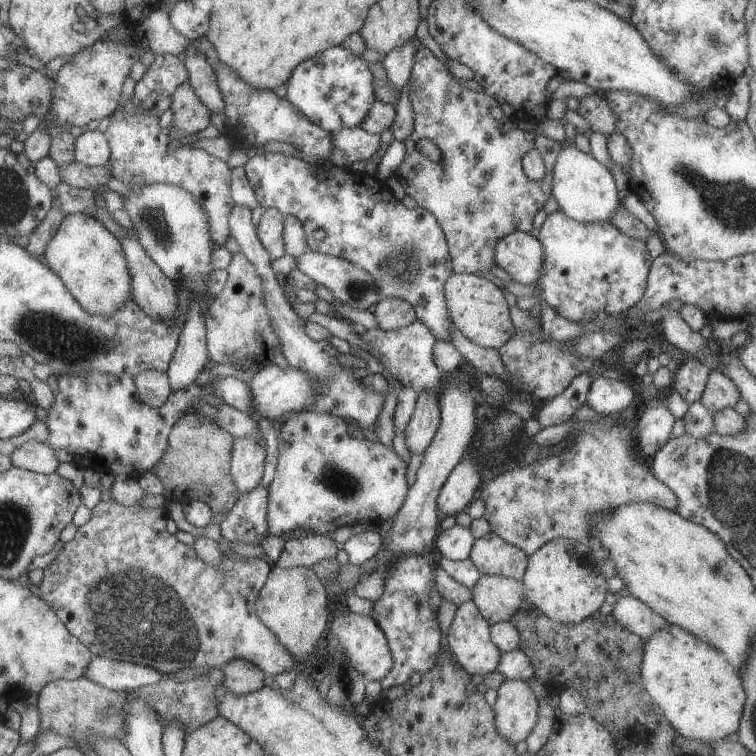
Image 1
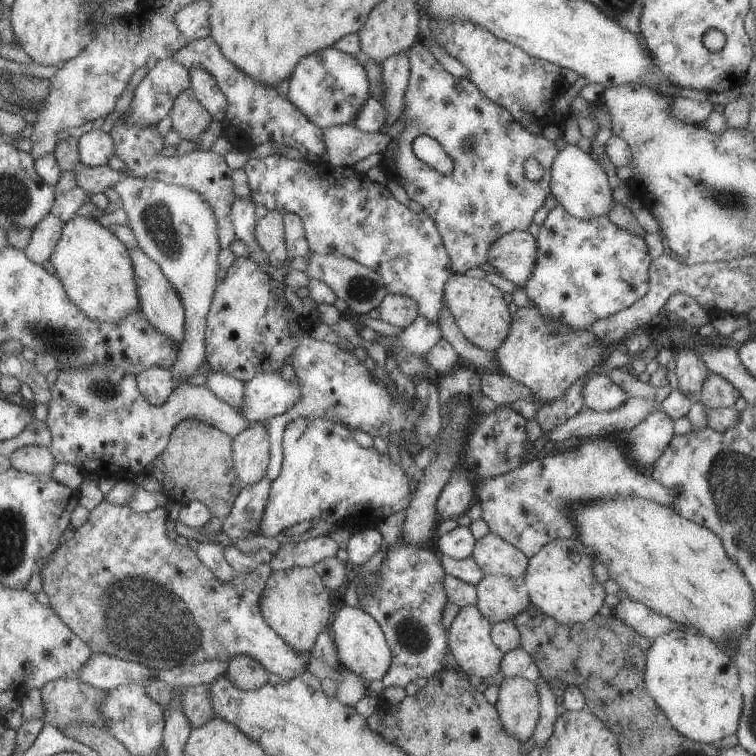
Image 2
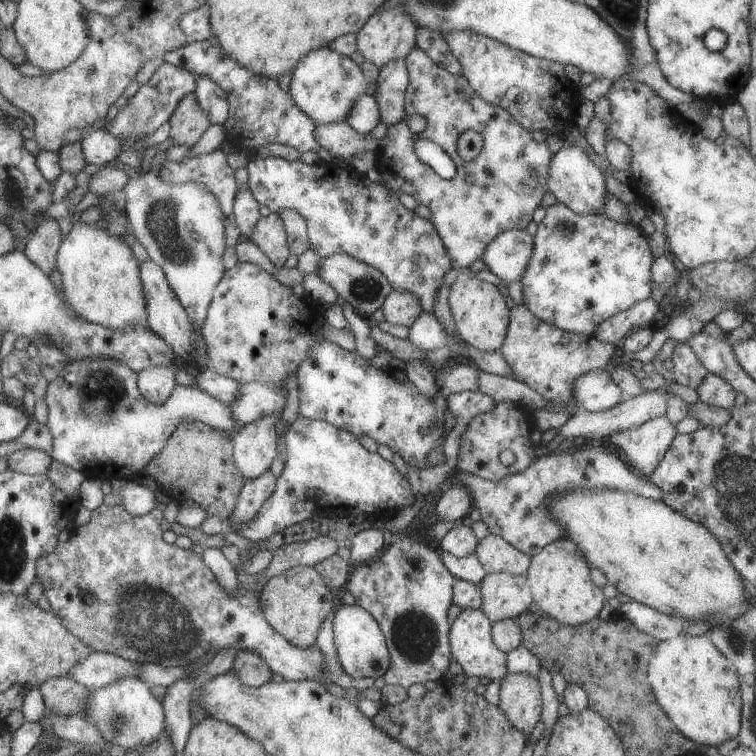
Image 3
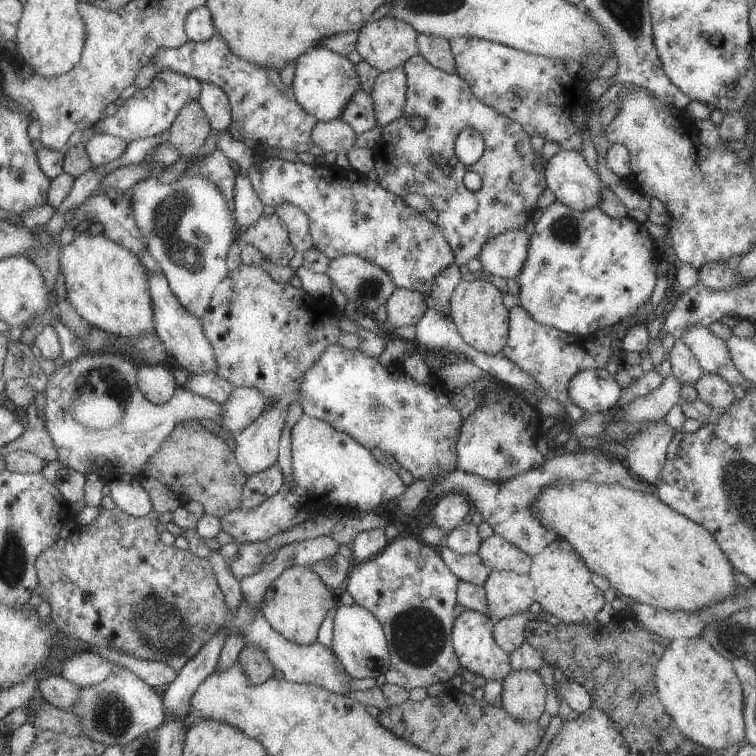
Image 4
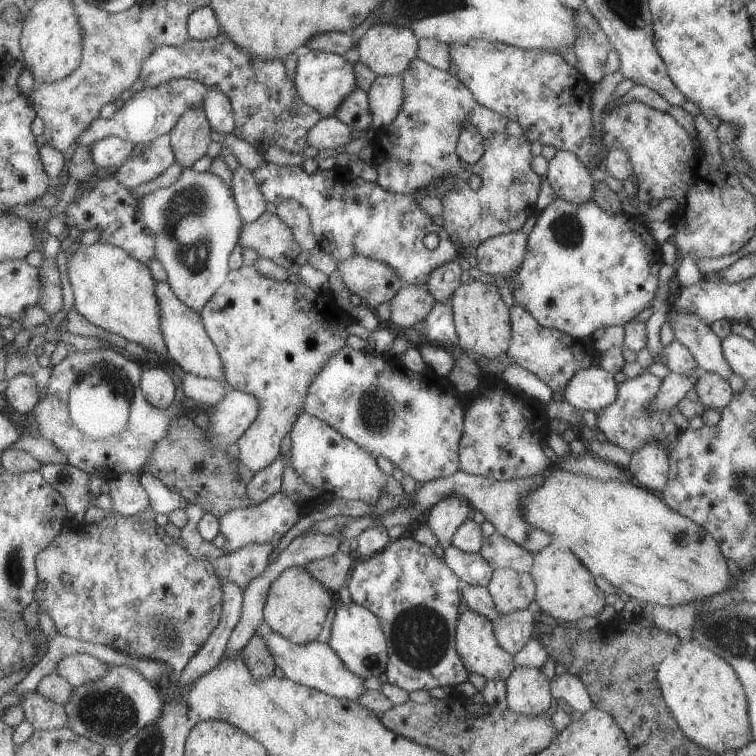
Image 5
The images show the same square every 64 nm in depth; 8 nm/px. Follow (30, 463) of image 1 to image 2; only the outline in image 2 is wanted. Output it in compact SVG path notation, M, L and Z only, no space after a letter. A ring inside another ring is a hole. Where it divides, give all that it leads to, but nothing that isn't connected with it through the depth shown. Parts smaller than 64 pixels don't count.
M25 445L7 456L12 469L30 475L48 475L56 463L47 447Z

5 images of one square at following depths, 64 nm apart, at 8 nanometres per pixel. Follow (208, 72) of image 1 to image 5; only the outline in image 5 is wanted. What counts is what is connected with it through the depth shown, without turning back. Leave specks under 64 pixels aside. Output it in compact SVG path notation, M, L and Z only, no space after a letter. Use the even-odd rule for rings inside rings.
M215 87L206 88L202 109L210 128L224 134L234 132L234 112L229 100L226 99L226 96L221 91Z

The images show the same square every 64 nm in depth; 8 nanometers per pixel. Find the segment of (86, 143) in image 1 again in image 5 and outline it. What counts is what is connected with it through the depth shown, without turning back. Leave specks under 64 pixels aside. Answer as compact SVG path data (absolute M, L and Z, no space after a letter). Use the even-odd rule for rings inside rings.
M105 137L89 148L93 162L99 169L119 168L131 155L134 144L119 137Z

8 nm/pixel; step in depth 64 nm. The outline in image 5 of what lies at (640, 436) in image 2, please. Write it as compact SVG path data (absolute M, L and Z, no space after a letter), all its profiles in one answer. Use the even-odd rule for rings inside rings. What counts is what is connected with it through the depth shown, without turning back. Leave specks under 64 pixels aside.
M645 443L630 456L628 475L639 486L656 494L666 487L668 456L665 449L656 443Z

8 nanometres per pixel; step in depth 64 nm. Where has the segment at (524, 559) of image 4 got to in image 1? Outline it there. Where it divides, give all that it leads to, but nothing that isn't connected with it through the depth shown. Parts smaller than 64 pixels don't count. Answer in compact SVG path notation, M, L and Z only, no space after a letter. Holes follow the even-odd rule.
M491 530L485 536L474 539L469 557L481 575L501 575L516 581L522 580L528 563L528 556L522 550L499 538Z

